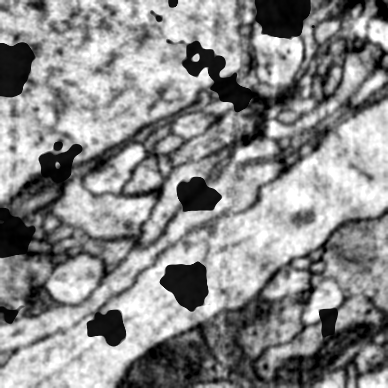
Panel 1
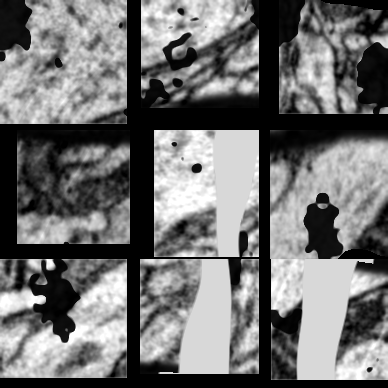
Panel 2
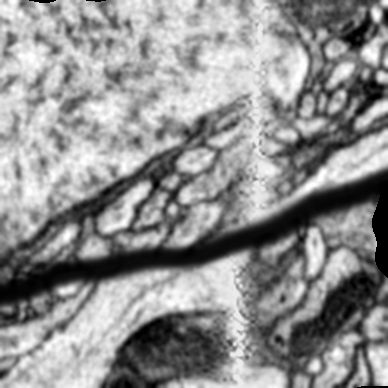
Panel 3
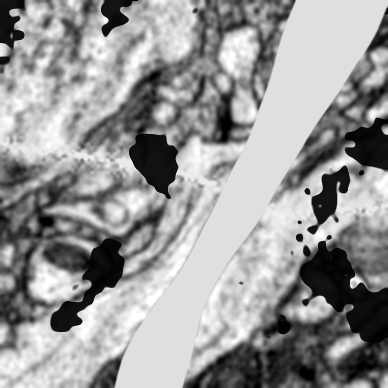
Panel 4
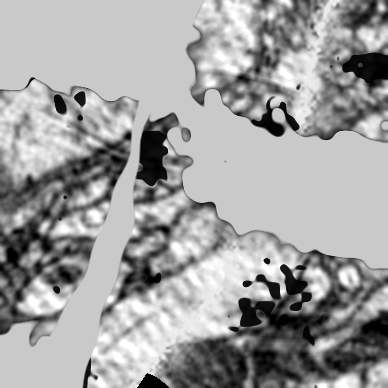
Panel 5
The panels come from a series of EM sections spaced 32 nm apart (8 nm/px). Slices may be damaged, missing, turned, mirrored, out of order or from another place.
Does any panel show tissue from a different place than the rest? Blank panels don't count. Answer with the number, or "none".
none

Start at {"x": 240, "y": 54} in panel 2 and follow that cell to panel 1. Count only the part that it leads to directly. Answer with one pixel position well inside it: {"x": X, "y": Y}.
{"x": 109, "y": 179}

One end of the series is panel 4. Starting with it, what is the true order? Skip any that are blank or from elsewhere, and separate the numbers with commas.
4, 5, 2, 3, 1

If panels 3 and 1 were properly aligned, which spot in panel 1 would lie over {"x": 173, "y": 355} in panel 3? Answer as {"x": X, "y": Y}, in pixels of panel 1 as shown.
{"x": 181, "y": 372}

